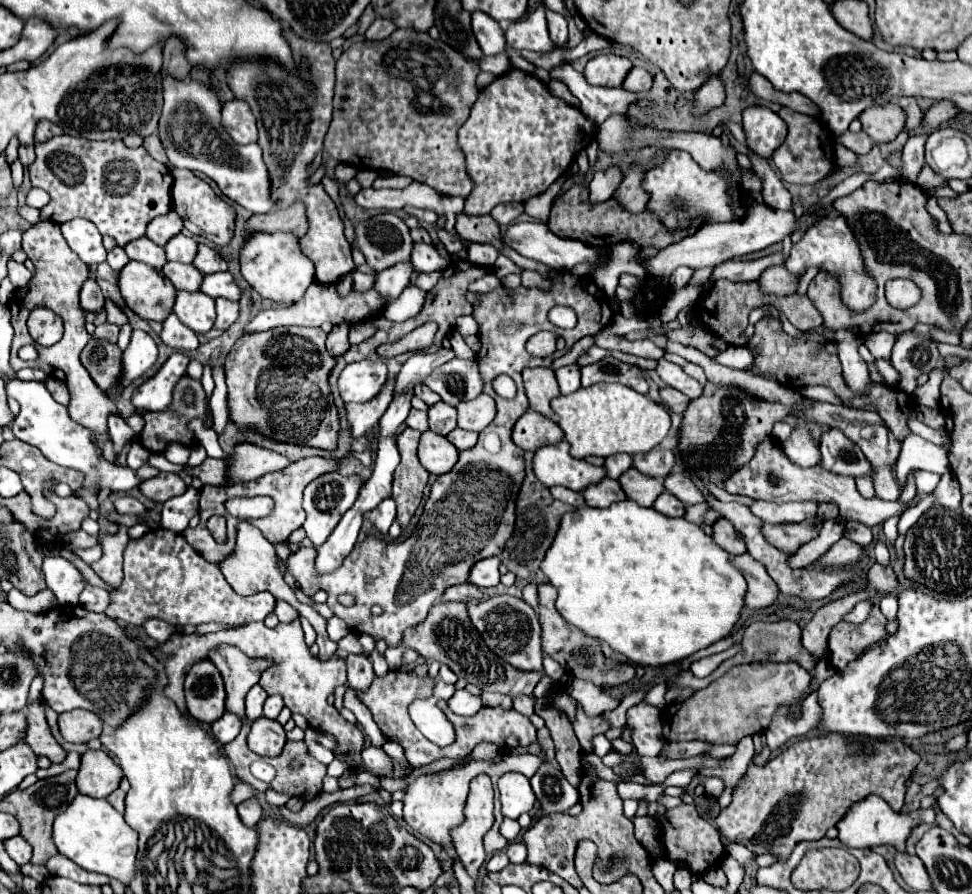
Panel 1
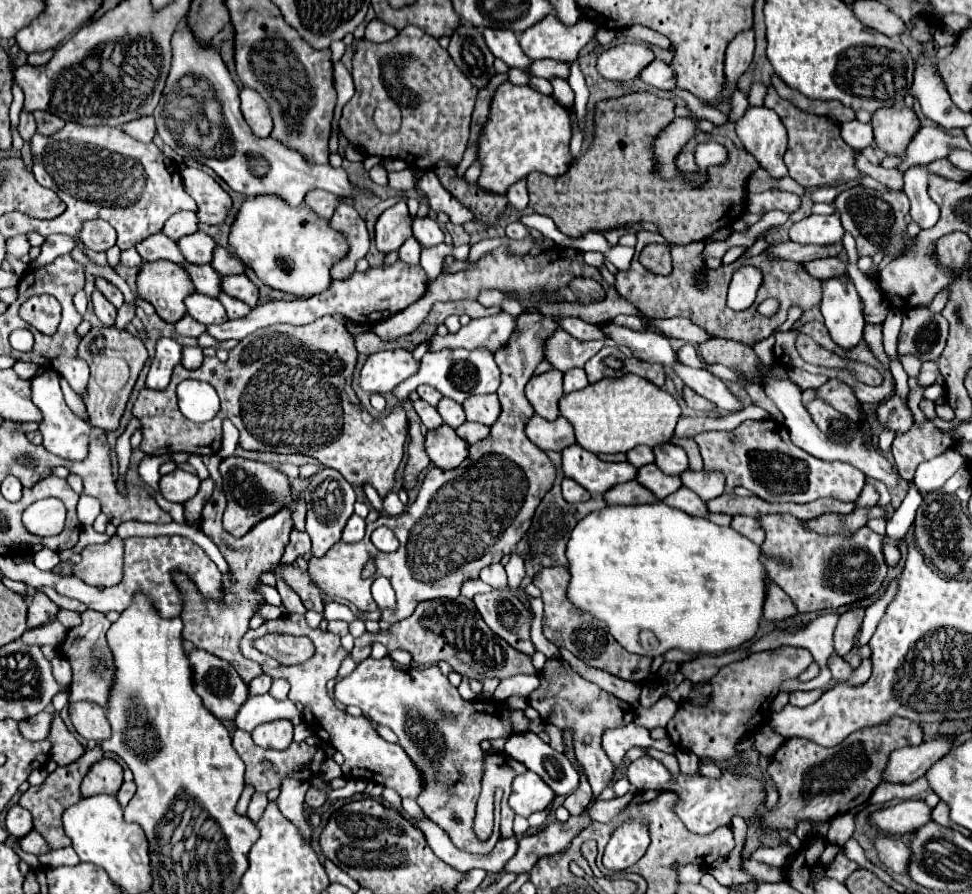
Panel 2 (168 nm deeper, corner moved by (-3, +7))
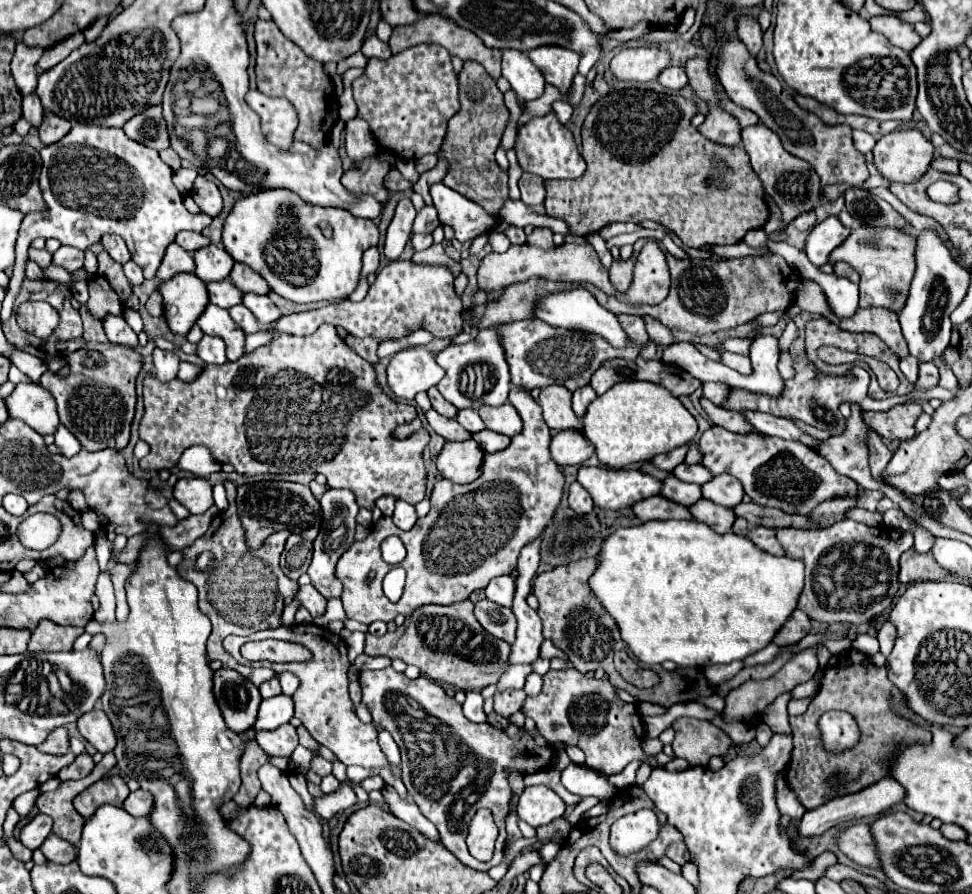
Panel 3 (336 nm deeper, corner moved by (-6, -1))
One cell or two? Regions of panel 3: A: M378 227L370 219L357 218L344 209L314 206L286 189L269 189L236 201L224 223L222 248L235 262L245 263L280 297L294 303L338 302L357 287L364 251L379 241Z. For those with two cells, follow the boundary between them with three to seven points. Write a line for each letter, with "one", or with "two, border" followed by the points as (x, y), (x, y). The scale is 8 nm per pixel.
A: one

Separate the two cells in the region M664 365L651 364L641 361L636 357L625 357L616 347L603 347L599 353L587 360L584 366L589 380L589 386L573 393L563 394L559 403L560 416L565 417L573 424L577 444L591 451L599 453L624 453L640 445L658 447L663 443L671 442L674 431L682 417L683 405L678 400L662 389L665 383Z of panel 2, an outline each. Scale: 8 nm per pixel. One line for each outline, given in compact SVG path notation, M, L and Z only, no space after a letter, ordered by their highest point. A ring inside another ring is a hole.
M603 347L599 353L587 360L584 366L589 383L597 383L601 379L618 378L628 374L634 374L647 381L651 381L659 388L665 383L664 365L651 364L641 361L636 357L625 357L622 351L616 347Z
M634 374L606 378L573 393L563 394L560 416L573 424L577 444L599 453L624 453L640 445L658 447L671 442L683 405L664 389Z

